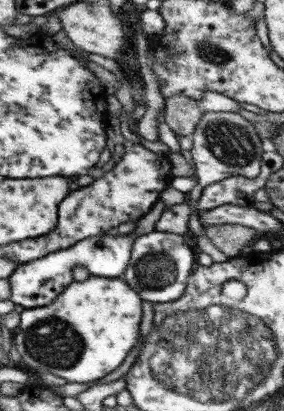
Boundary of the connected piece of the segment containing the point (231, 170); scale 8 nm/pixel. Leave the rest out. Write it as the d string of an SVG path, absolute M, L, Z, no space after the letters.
M203 111L193 128L191 141L190 152L197 183L187 195L187 201L190 203L197 201L206 185L229 176L253 179L259 173L261 139L253 123L245 120L237 112Z

